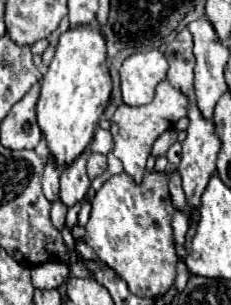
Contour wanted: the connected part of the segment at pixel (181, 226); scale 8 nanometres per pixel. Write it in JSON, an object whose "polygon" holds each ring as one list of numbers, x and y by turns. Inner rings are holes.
{"polygon":[[175,210,171,226,173,226,173,232,175,232,177,254,179,254,179,256,185,256,187,252,185,252,185,248,183,248,183,240,185,240,185,232,187,232,187,228,189,228,189,220,187,220,187,216,185,216,181,210]]}

